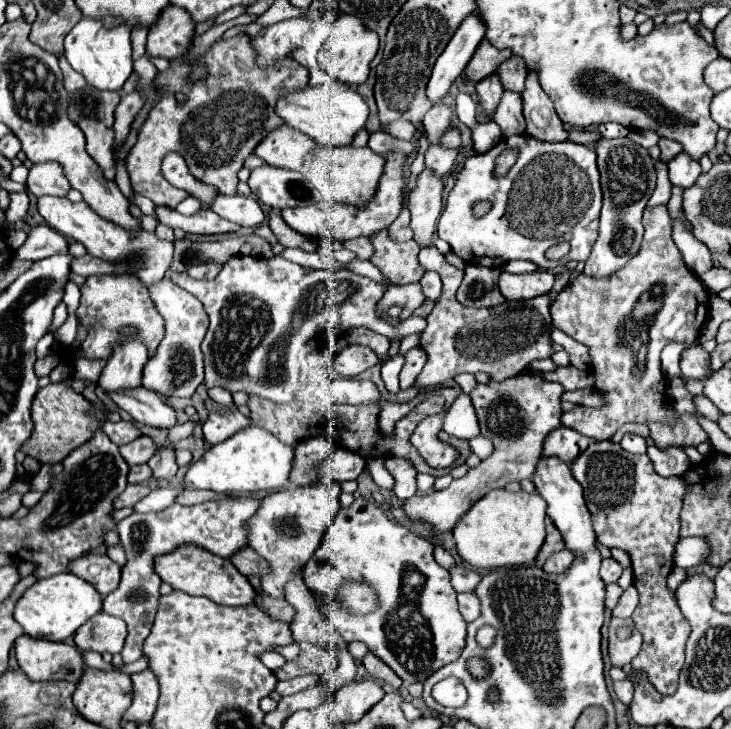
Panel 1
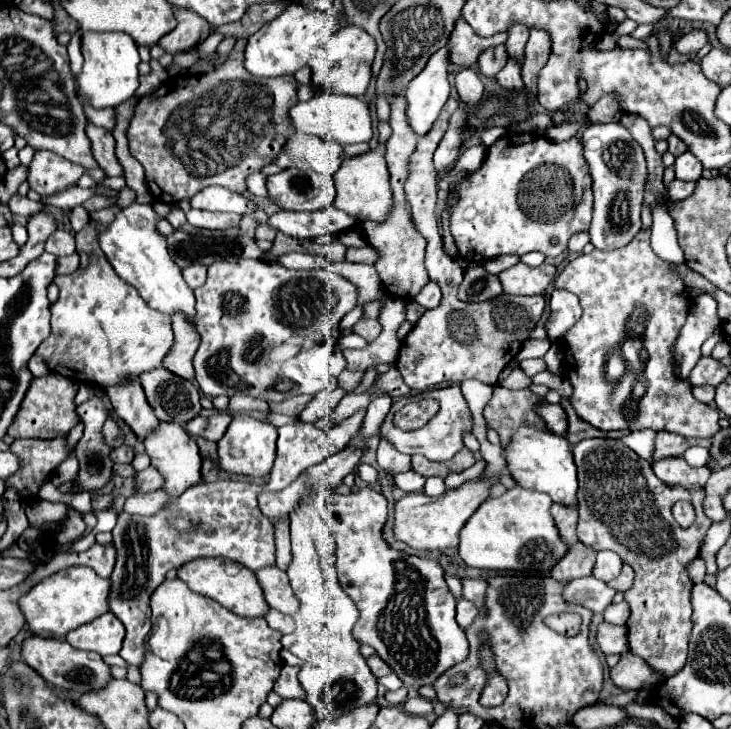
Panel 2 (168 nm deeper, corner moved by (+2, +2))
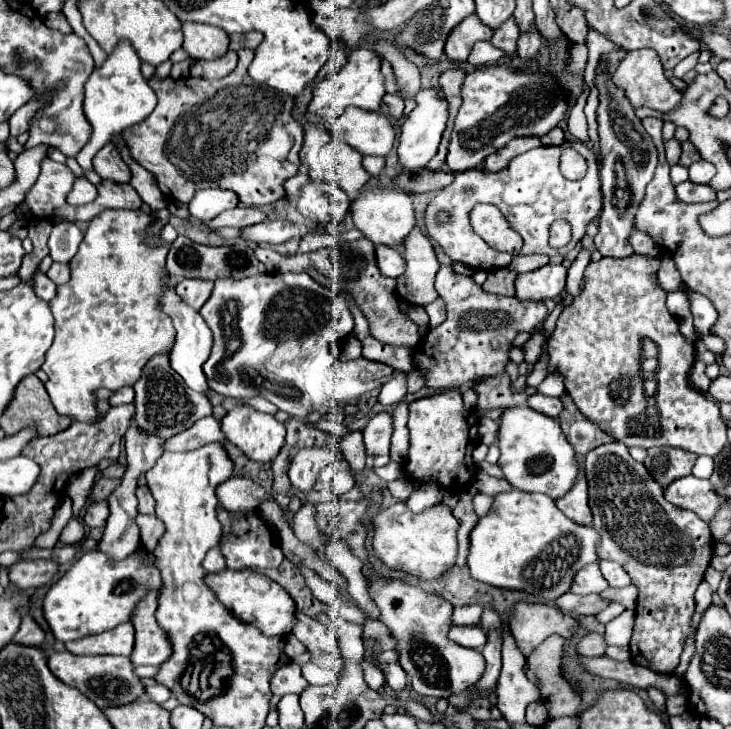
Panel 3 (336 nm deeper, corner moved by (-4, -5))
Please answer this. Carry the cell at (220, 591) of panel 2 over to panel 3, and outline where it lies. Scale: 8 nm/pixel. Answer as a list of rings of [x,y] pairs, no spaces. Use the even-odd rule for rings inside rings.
[[[223,569],[217,573],[209,573],[205,577],[205,585],[217,595],[219,603],[225,605],[237,619],[261,629],[265,635],[285,635],[293,627],[293,611],[295,603],[289,593],[277,585],[273,579],[259,571],[231,571]]]

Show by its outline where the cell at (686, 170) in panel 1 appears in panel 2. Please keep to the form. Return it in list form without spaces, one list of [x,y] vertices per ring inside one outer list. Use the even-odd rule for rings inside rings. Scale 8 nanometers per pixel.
[[[685,152],[681,156],[677,156],[675,160],[675,174],[679,180],[699,180],[701,178],[701,172],[703,172],[703,164],[691,154],[691,152]]]

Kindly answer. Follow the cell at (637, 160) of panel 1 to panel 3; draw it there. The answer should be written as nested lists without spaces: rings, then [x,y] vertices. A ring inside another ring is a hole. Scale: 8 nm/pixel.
[[[607,67],[601,69],[597,79],[599,89],[599,107],[597,107],[597,123],[599,123],[599,181],[603,193],[603,209],[599,215],[599,233],[595,235],[595,249],[603,257],[625,257],[633,255],[633,247],[629,243],[629,235],[635,231],[635,213],[645,197],[645,187],[653,179],[653,171],[657,167],[657,149],[641,125],[641,119],[635,117],[633,107],[625,101],[621,89],[611,83],[607,75]]]

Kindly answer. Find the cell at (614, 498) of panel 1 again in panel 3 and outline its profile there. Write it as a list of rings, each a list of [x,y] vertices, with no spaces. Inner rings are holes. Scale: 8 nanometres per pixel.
[[[623,443],[601,445],[585,455],[583,461],[585,477],[589,483],[589,507],[593,511],[593,527],[599,531],[601,541],[597,545],[599,559],[617,561],[631,575],[633,583],[639,587],[637,613],[635,613],[635,629],[629,641],[631,661],[637,665],[645,665],[649,669],[657,669],[657,673],[675,673],[681,663],[681,653],[685,649],[685,641],[691,635],[691,619],[695,615],[695,589],[703,581],[703,575],[709,567],[713,555],[713,539],[709,533],[709,525],[697,517],[693,511],[679,509],[665,501],[661,485],[649,477],[649,471],[643,463],[637,463]]]

